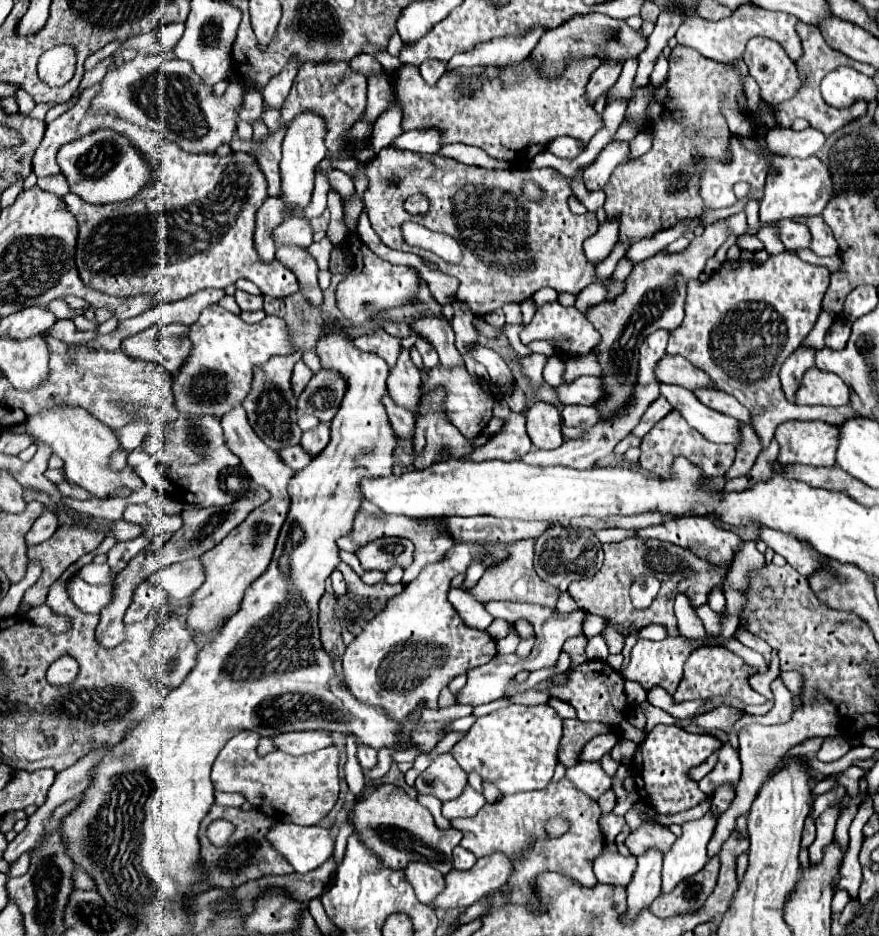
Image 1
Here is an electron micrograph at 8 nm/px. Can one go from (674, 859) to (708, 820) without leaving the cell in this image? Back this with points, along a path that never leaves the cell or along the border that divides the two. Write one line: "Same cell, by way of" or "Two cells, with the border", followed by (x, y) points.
Same cell, by way of (693, 839)

